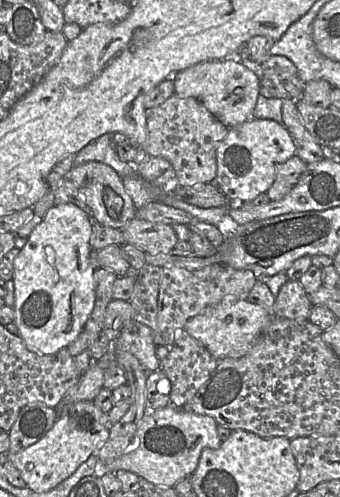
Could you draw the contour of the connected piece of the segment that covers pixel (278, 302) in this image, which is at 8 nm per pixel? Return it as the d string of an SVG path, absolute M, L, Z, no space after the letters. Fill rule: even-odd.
M289 279L276 295L271 314L293 320L308 320L312 306L299 280Z

